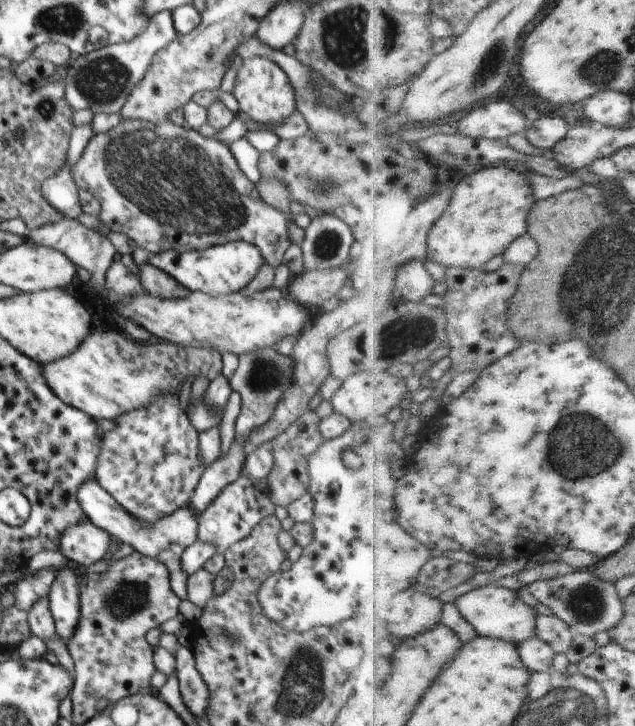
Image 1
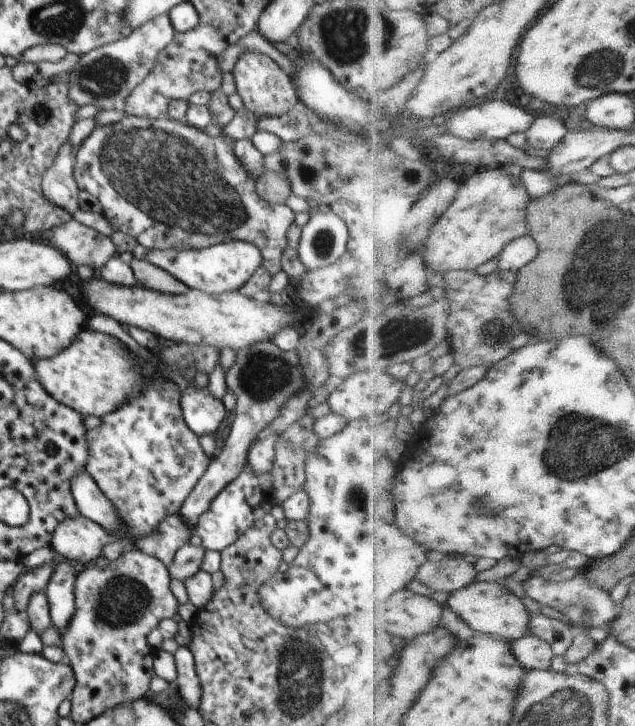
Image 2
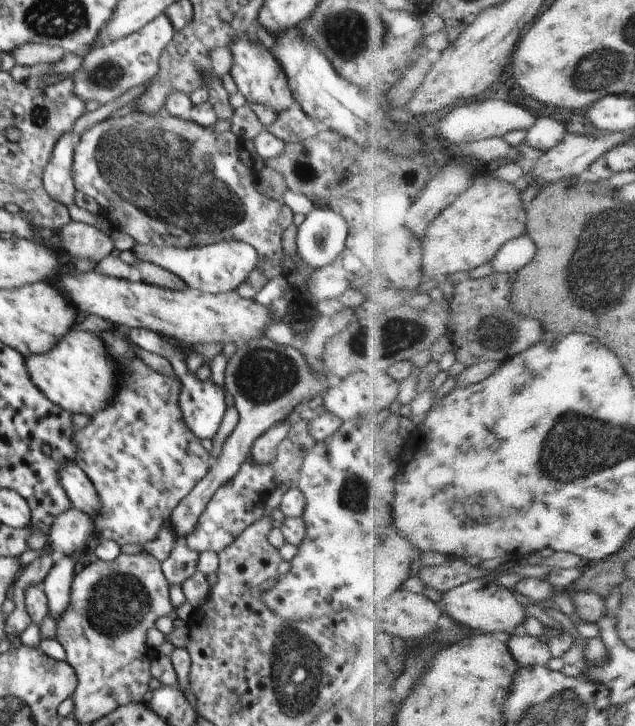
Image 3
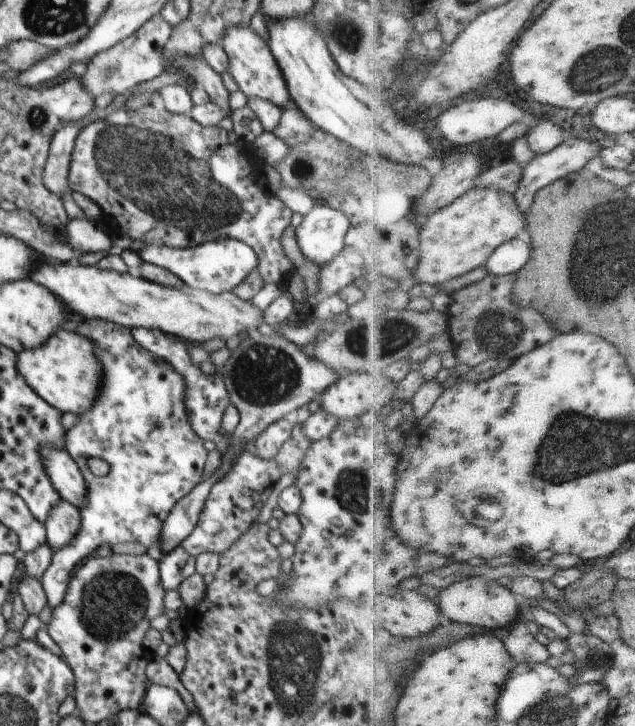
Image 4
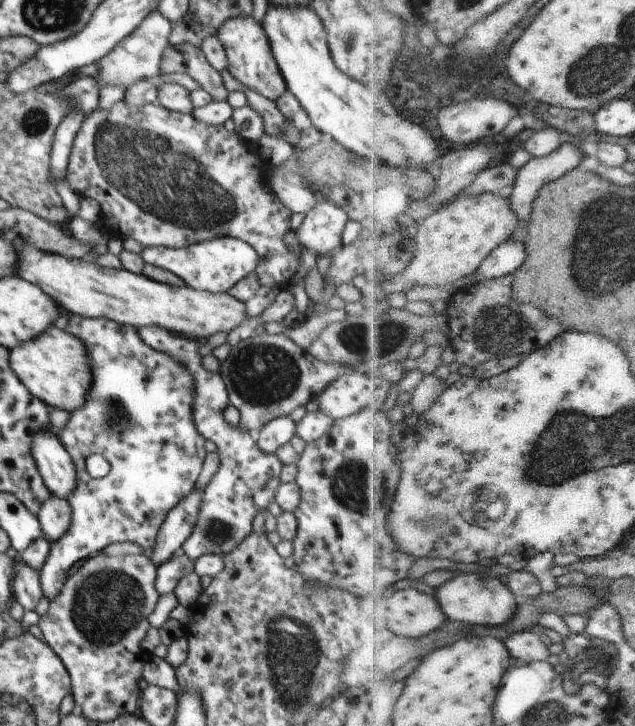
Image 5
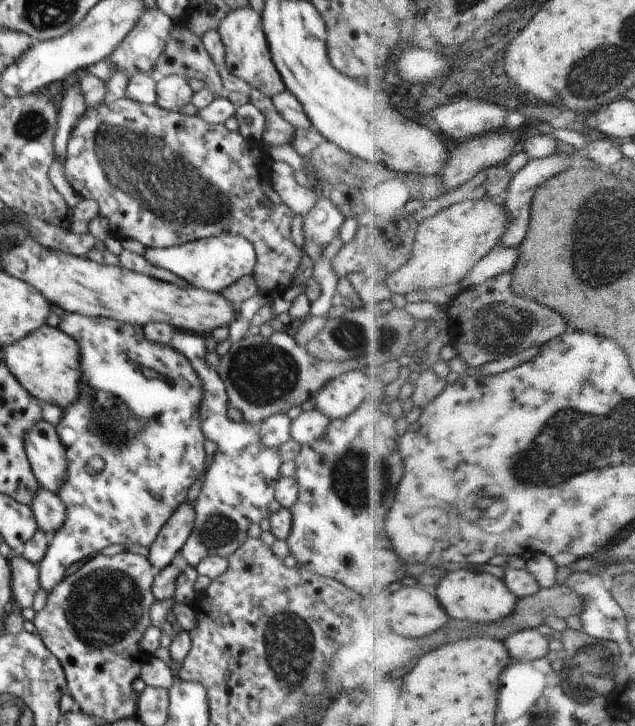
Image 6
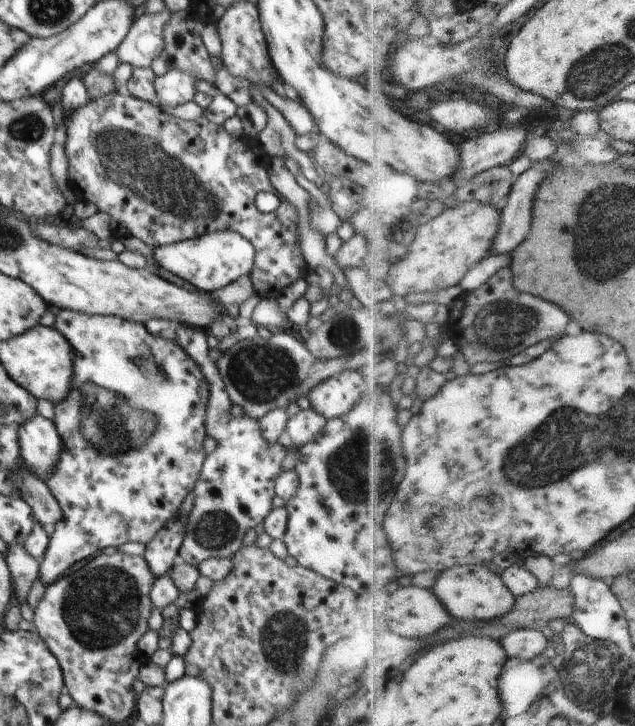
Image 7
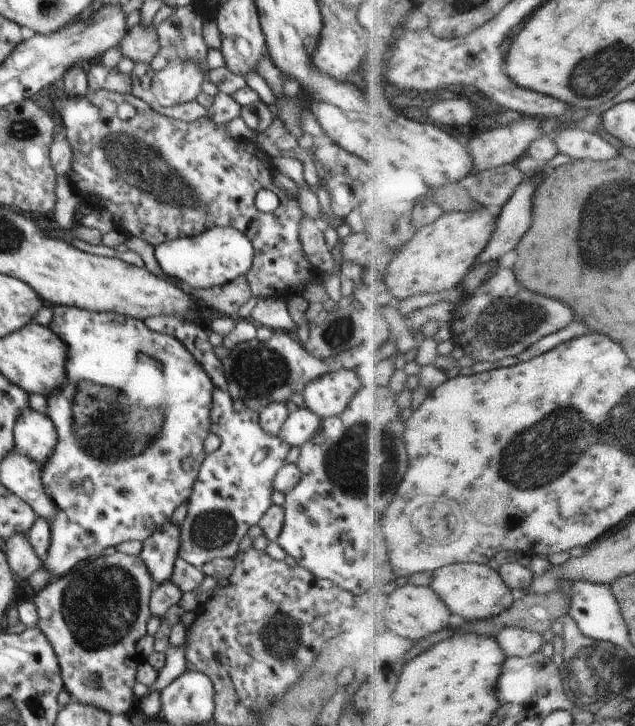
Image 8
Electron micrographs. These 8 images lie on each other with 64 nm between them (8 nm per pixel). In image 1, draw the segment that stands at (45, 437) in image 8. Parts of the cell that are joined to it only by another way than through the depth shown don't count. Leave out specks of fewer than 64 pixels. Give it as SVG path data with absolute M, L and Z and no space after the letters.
M91 479L85 481L77 491L77 500L83 510L83 514L91 524L108 532L120 543L128 543L139 554L154 558L162 562L169 571L171 588L180 601L187 600L187 578L180 567L182 552L192 544L197 543L197 520L187 506L176 510L173 514L163 517L154 523L142 523L136 521L129 513L124 511L114 498L96 482Z

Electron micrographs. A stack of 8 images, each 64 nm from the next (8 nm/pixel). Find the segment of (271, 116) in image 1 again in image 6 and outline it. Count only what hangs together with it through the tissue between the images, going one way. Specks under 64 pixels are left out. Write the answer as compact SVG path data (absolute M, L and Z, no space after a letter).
M252 7L238 8L220 21L218 31L222 44L224 44L225 67L234 76L241 78L252 88L260 90L262 94L269 97L286 90L282 77L272 62L268 42L266 42L266 36L262 30L261 15L258 12L255 12Z

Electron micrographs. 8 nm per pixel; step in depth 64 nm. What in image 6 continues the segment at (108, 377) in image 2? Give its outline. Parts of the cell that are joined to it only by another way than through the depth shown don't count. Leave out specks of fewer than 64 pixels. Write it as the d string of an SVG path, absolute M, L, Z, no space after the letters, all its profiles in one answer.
M47 324L40 326L38 330L31 332L22 340L1 348L4 362L12 372L12 376L38 400L54 404L63 411L82 396L80 346L76 344L76 340L64 334L58 327L50 327Z

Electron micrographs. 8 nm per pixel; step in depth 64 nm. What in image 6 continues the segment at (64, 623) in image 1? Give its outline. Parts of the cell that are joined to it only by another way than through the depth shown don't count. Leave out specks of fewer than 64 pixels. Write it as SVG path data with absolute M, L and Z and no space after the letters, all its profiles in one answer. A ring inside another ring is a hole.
M60 312L60 315L58 328L80 346L82 396L63 410L62 419L56 426L68 458L68 478L57 494L66 506L66 522L50 537L48 550L39 564L39 583L48 593L64 580L66 570L74 562L88 560L110 544L152 546L172 512L188 499L190 486L204 471L207 455L204 451L207 438L200 428L200 402L204 388L184 354L170 346L150 342L141 326L124 324L108 317L87 317L68 312ZM141 368L156 372L150 386L144 382L144 370ZM94 456L104 460L104 470L88 474L86 462Z

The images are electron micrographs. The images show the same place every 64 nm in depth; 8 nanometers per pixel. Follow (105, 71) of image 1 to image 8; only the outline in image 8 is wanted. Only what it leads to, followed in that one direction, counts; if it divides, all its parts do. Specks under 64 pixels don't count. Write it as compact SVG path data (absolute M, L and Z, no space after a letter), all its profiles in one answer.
M162 4L162 8L155 14L152 26L142 26L140 22L127 30L127 34L120 41L119 48L124 58L140 64L151 64L152 59L160 50L160 40L156 34L156 26L159 22L166 20L175 8L168 4Z

